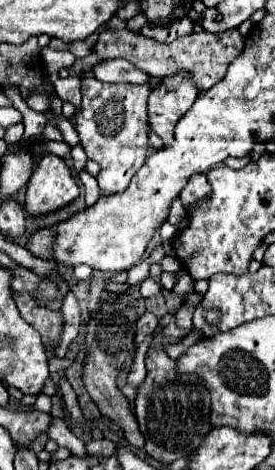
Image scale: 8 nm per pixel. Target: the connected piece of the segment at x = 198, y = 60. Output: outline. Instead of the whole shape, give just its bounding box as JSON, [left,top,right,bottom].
[93,29,245,91]

